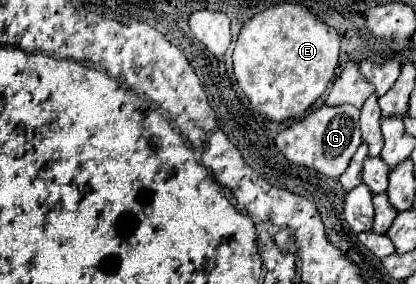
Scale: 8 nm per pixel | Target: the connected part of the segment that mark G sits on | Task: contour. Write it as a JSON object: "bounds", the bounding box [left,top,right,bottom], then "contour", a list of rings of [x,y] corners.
{"bounds":[276,104,362,180],"contour":[[[348,104],[342,106],[322,106],[314,112],[310,112],[308,116],[304,116],[302,120],[298,120],[296,124],[292,124],[290,128],[282,130],[276,136],[276,148],[296,166],[306,166],[306,168],[314,168],[316,172],[324,174],[326,178],[338,180],[352,156],[356,154],[358,146],[362,144],[360,138],[360,124],[358,124],[358,114],[360,110]]]}

